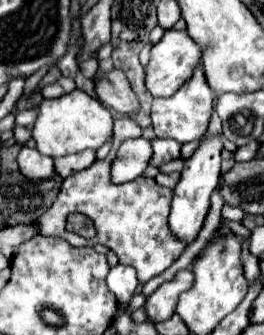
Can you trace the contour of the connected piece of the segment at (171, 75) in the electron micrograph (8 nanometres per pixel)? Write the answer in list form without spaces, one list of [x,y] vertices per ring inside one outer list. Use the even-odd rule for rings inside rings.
[[[168,30],[162,40],[152,46],[150,64],[146,68],[146,86],[152,96],[170,96],[174,94],[186,80],[192,78],[194,70],[200,68],[204,48],[198,42],[192,42],[186,30]]]

